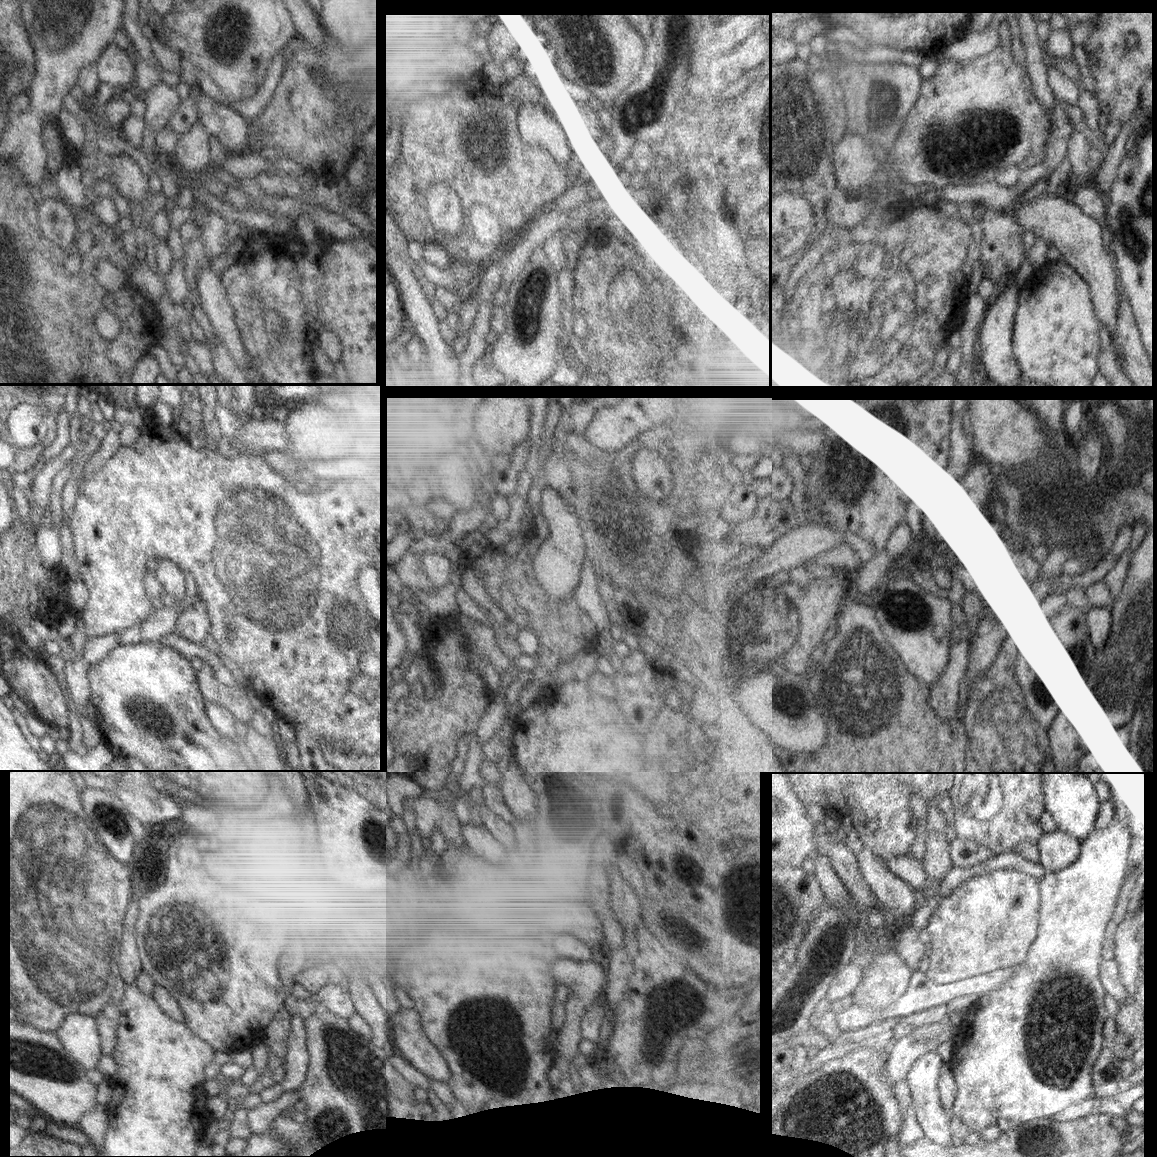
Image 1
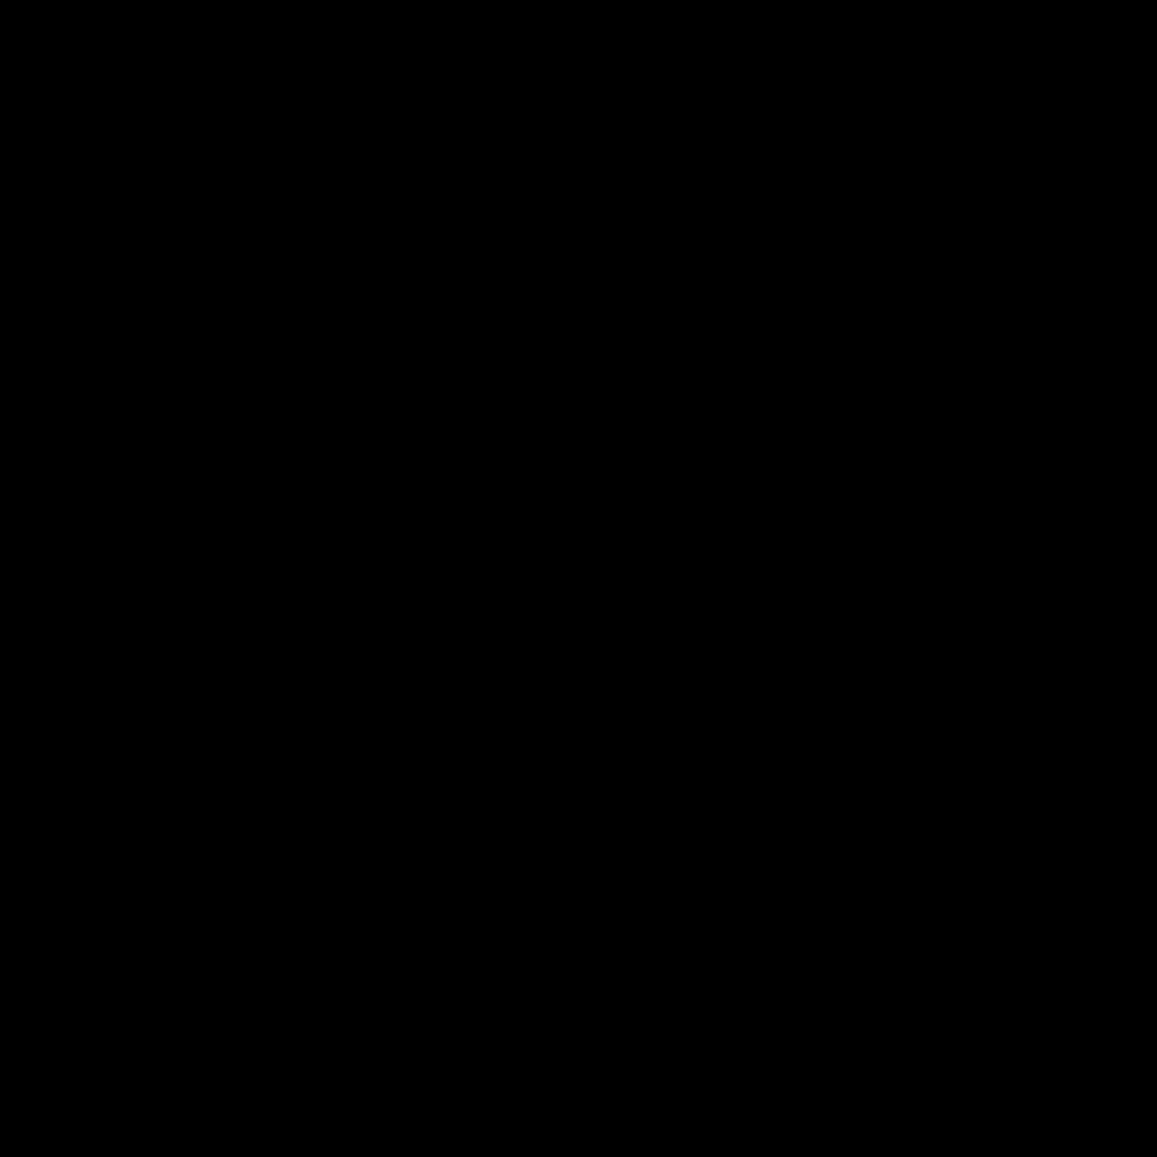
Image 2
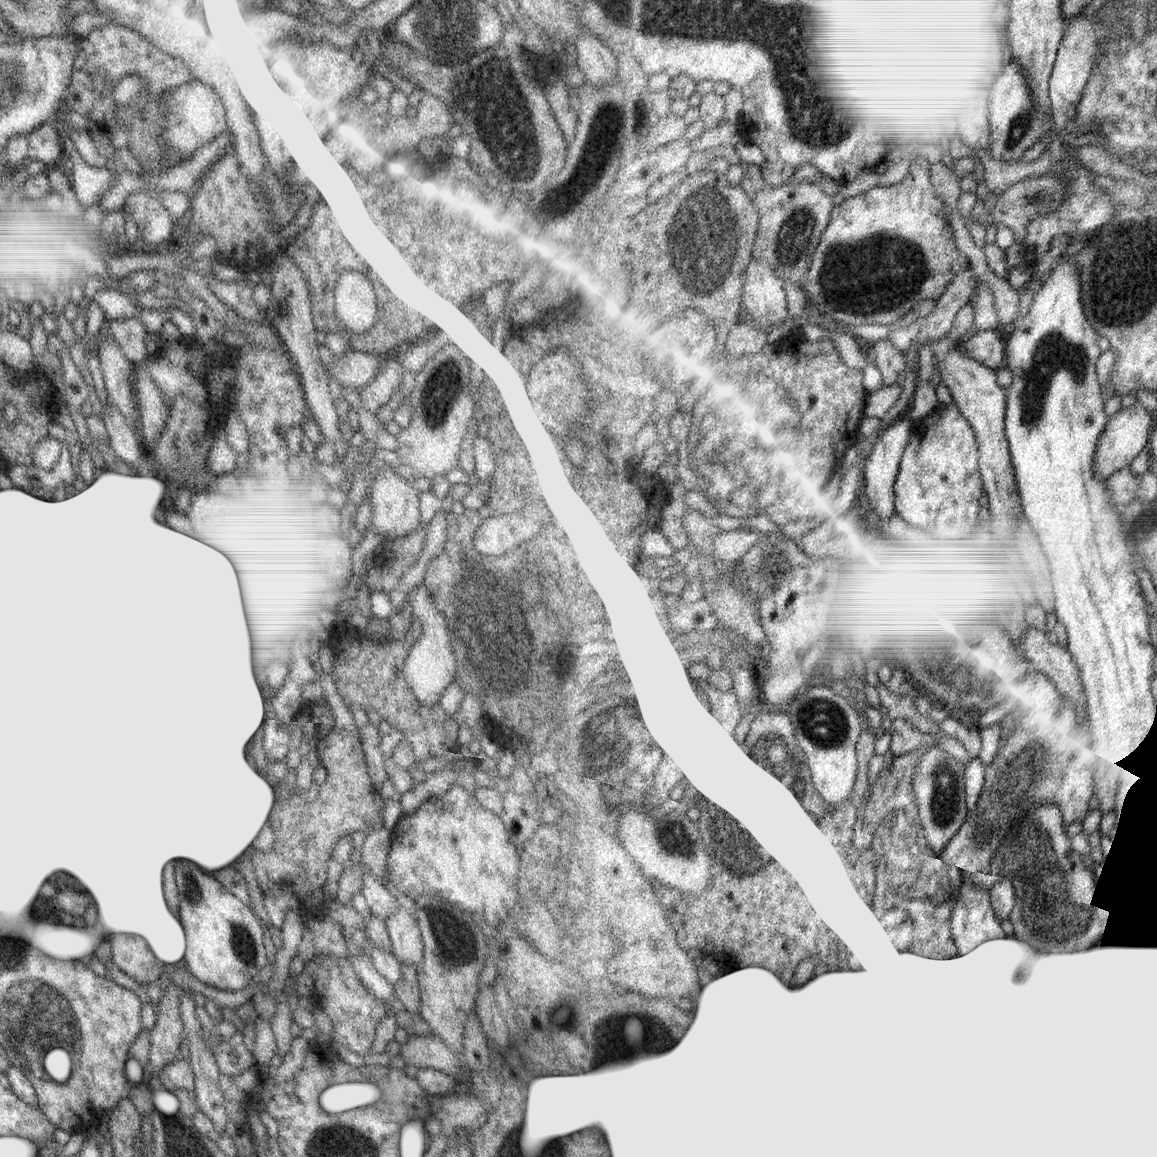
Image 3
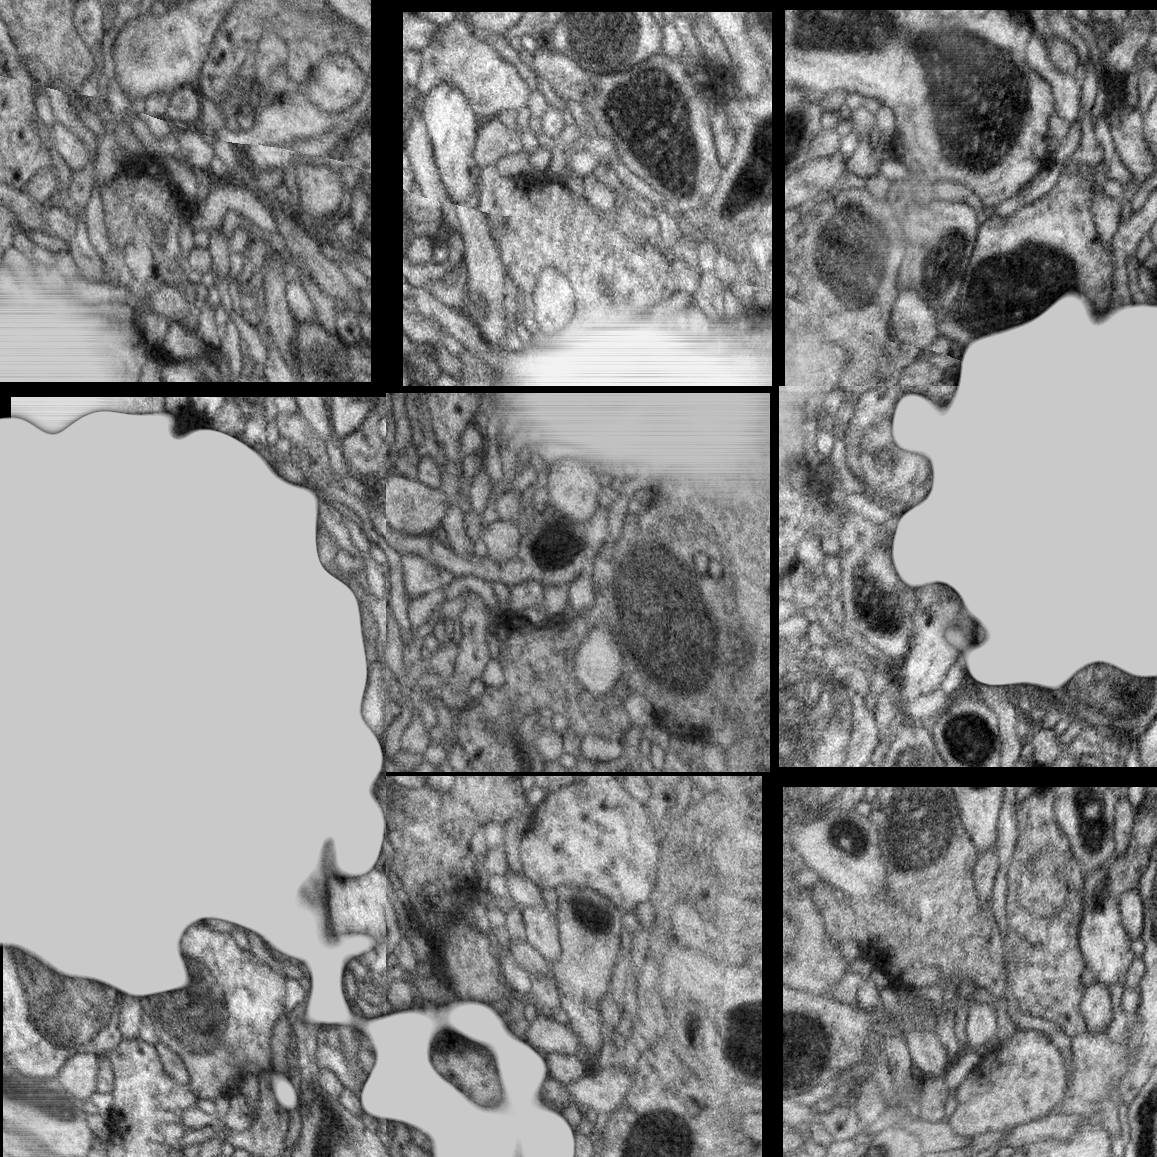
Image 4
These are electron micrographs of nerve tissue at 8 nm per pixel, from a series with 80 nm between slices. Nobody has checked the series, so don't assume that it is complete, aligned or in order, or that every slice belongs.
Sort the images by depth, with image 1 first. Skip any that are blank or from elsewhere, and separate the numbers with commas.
1, 3, 4

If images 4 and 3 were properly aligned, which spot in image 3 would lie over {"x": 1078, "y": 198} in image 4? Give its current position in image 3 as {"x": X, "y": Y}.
{"x": 927, "y": 179}

